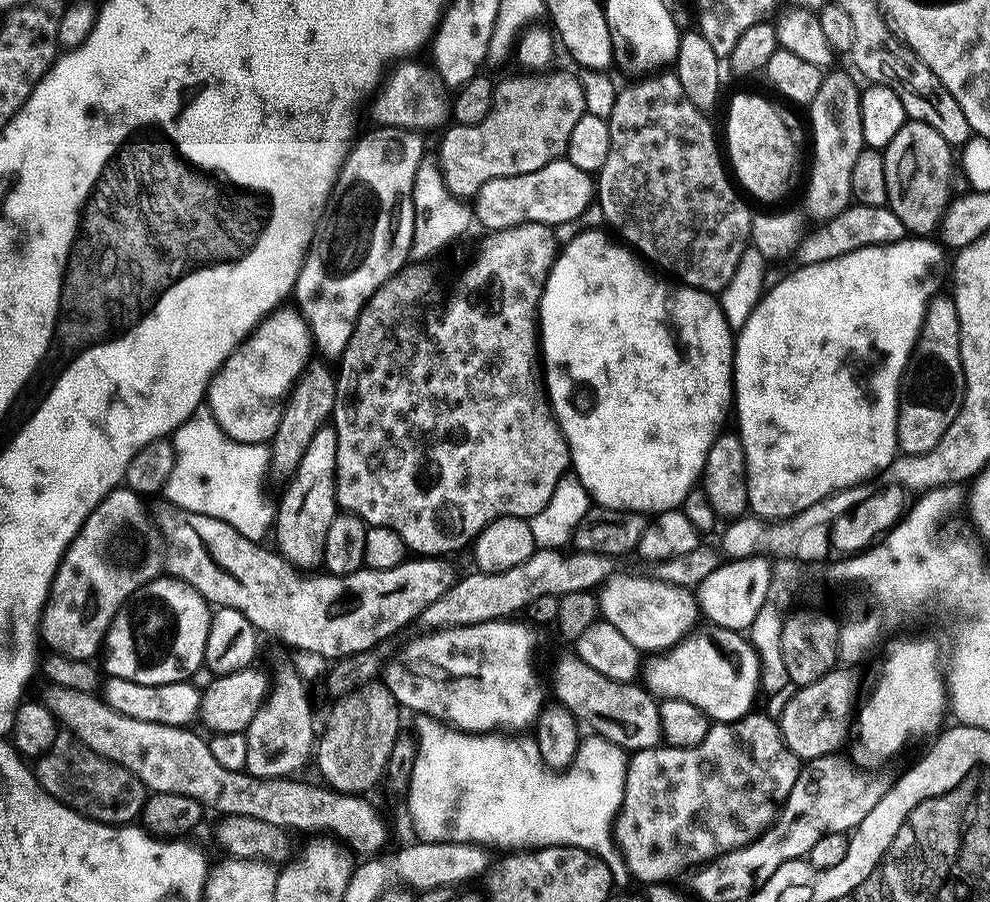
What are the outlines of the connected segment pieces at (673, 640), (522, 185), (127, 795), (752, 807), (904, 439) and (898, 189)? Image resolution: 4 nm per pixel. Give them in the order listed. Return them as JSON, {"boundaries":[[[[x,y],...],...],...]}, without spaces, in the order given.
{"boundaries":[[[[617,571],[609,575],[598,588],[598,612],[603,619],[610,622],[625,637],[630,638],[632,645],[644,654],[656,654],[667,650],[683,639],[685,634],[693,627],[696,616],[698,620],[698,601],[687,588],[679,588],[661,580],[648,576],[631,576],[628,572]]],[[[561,158],[542,166],[542,170],[530,170],[530,174],[503,176],[486,182],[474,197],[474,220],[484,230],[509,228],[528,221],[559,226],[578,219],[587,210],[591,200],[593,203],[593,177],[578,170],[578,166],[566,158]]],[[[61,731],[54,738],[54,746],[50,746],[50,750],[35,761],[34,775],[36,781],[46,790],[46,794],[50,794],[67,808],[73,808],[81,816],[87,816],[89,820],[97,820],[99,824],[128,826],[135,821],[132,820],[135,816],[137,819],[144,811],[146,789],[143,782],[134,774],[130,774],[130,770],[90,750],[90,746],[86,746],[80,741],[79,736],[74,736],[71,732]]],[[[756,715],[713,723],[706,738],[693,748],[657,746],[631,753],[624,779],[624,797],[614,819],[614,843],[633,877],[636,875],[648,884],[668,880],[687,868],[707,865],[737,848],[747,847],[769,829],[790,790],[794,790],[802,761],[788,748],[779,723],[773,717],[771,720],[768,716]]],[[[951,295],[936,296],[924,305],[920,333],[900,377],[896,406],[896,447],[905,456],[929,452],[954,422],[964,400],[964,371],[960,361],[960,323]]],[[[908,120],[902,126],[902,130],[898,130],[894,138],[890,138],[890,142],[882,151],[886,162],[886,194],[888,195],[886,207],[894,214],[898,214],[905,233],[916,238],[927,237],[930,234],[928,232],[933,233],[939,227],[940,219],[944,216],[944,210],[950,199],[948,187],[952,184],[952,164],[954,168],[953,145],[948,144],[946,138],[942,138],[938,130],[934,130],[934,126],[926,126],[924,120]]]]}

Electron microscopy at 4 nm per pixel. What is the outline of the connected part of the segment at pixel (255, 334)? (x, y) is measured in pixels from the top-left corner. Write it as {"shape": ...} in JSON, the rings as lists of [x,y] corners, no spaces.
{"shape":[[[277,307],[268,313],[250,335],[224,360],[208,384],[206,407],[230,438],[243,444],[263,444],[272,435],[284,413],[293,385],[300,379],[314,352],[312,331],[295,307]]]}

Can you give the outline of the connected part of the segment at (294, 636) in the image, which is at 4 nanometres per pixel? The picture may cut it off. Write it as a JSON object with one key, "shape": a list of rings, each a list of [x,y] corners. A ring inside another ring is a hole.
{"shape":[[[160,502],[160,505],[153,510],[152,516],[156,519],[156,528],[160,531],[160,536],[164,539],[164,544],[168,547],[168,556],[163,557],[162,568],[167,575],[177,579],[184,580],[197,592],[200,596],[208,601],[209,605],[219,606],[222,608],[233,608],[238,610],[247,618],[257,630],[261,633],[266,632],[273,636],[276,640],[281,640],[284,644],[289,644],[292,650],[307,650],[310,652],[318,652],[326,660],[330,662],[339,661],[341,658],[352,658],[357,654],[367,653],[368,648],[372,648],[376,644],[376,640],[384,640],[391,632],[396,632],[399,628],[404,628],[408,623],[415,621],[422,610],[426,610],[426,606],[430,606],[430,602],[434,602],[434,598],[442,598],[444,591],[449,588],[454,582],[454,575],[452,576],[452,568],[444,558],[408,558],[404,563],[394,566],[390,570],[378,570],[373,572],[371,570],[361,570],[352,572],[349,576],[333,576],[331,574],[323,574],[324,576],[316,576],[313,580],[303,580],[301,573],[296,571],[288,562],[280,555],[279,551],[273,550],[271,547],[260,548],[257,541],[246,538],[242,534],[238,534],[238,530],[234,530],[234,526],[230,526],[226,522],[222,522],[218,518],[210,518],[206,514],[194,514],[185,508],[179,508],[177,504],[170,504],[167,502]],[[340,604],[340,624],[332,617],[332,608],[338,607]]]}

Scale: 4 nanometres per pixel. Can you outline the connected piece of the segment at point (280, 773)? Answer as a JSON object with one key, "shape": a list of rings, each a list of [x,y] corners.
{"shape":[[[280,664],[274,676],[275,690],[269,691],[264,705],[254,714],[250,726],[246,729],[246,771],[249,776],[261,778],[286,778],[304,762],[309,761],[314,750],[314,732],[312,736],[312,712],[304,704],[296,704],[300,696],[296,693],[298,677],[291,667]]]}

